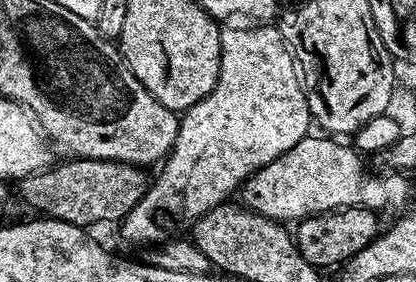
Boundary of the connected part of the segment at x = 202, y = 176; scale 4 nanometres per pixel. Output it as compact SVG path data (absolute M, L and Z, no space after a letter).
M263 23L260 24L258 27L251 27L255 29L227 29L224 28L222 32L219 34L219 38L221 39L221 67L219 68L219 81L217 84L213 87L213 91L207 96L205 99L198 101L196 105L192 107L192 109L186 110L182 114L180 123L179 123L179 134L177 135L177 139L175 140L175 146L171 149L169 156L166 158L165 164L158 170L160 171L159 175L155 175L154 179L150 182L150 185L148 187L147 194L140 199L140 201L137 203L135 207L131 211L129 211L127 217L125 217L121 221L121 227L123 227L123 237L127 241L132 241L135 245L147 245L146 247L155 247L158 246L160 243L164 241L170 241L172 238L176 236L175 233L178 231L179 227L183 223L183 217L191 217L190 219L198 219L201 217L204 217L205 214L209 212L210 209L215 209L217 206L224 204L228 200L227 197L230 195L231 192L238 190L240 186L242 186L243 182L247 180L248 177L252 177L254 173L256 173L257 170L263 169L265 166L267 166L269 163L273 163L273 159L277 159L281 155L285 155L285 151L289 151L291 148L293 148L294 145L297 144L301 140L302 137L308 136L309 130L307 128L312 128L313 125L313 118L311 115L311 112L309 111L309 103L307 102L307 93L303 90L303 82L301 80L301 74L297 68L297 62L293 56L292 50L289 48L288 42L285 40L284 34L283 37L281 34L278 33L277 30L274 29L274 24L271 23Z

